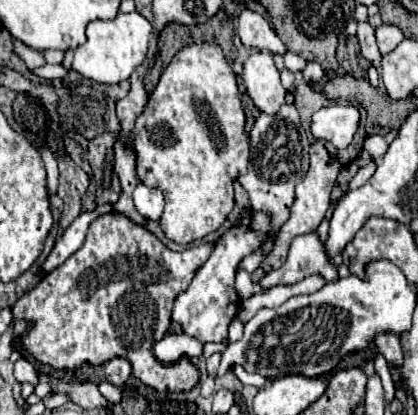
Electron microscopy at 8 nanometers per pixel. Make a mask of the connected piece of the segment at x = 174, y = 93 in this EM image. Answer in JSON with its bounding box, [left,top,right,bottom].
[134,44,250,244]

